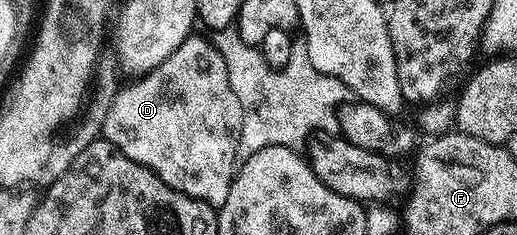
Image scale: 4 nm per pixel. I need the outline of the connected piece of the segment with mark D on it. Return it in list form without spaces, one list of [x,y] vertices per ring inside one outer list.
[[[191,34],[184,42],[180,42],[180,46],[176,46],[176,50],[172,50],[172,54],[168,54],[168,58],[164,58],[164,62],[160,62],[160,66],[156,66],[151,72],[139,75],[135,79],[138,80],[135,84],[130,84],[127,88],[126,85],[119,87],[117,94],[114,95],[112,106],[104,118],[102,136],[112,141],[128,158],[132,158],[146,168],[150,168],[165,184],[172,186],[172,190],[180,190],[192,198],[208,202],[217,210],[222,207],[222,203],[228,198],[228,192],[232,190],[234,177],[240,167],[238,144],[241,142],[241,130],[245,114],[240,99],[236,98],[236,93],[232,90],[225,55],[222,52],[218,53],[216,45],[209,44],[204,37],[198,35]]]

